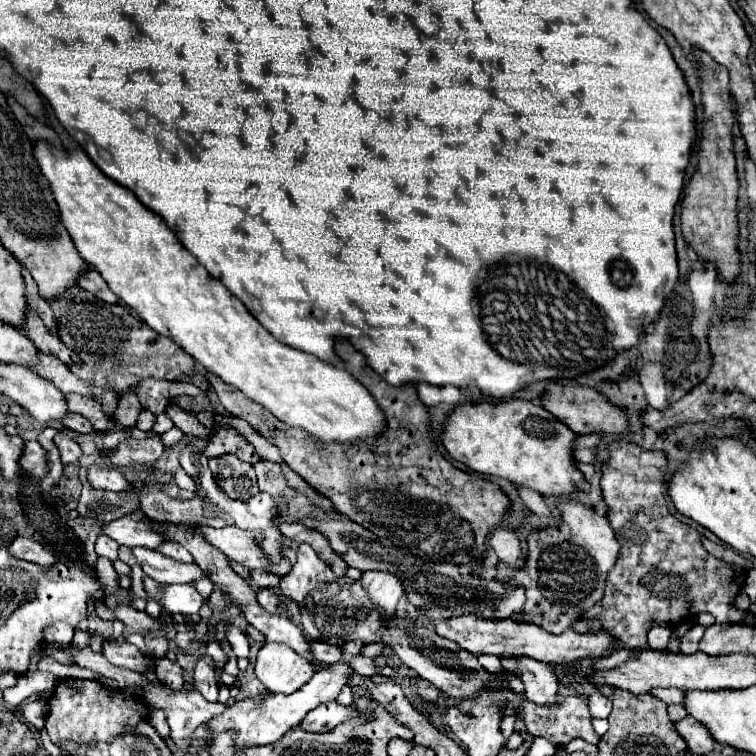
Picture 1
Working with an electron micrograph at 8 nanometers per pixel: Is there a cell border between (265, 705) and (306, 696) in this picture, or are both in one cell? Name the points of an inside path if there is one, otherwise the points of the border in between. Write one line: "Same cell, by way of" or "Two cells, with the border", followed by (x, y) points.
Same cell, by way of (285, 708)

